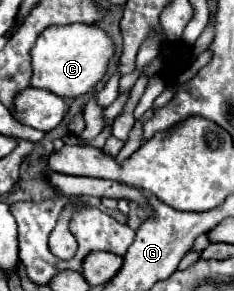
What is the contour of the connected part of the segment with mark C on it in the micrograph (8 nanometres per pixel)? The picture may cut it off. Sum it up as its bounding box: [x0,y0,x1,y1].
[31,23,115,99]

